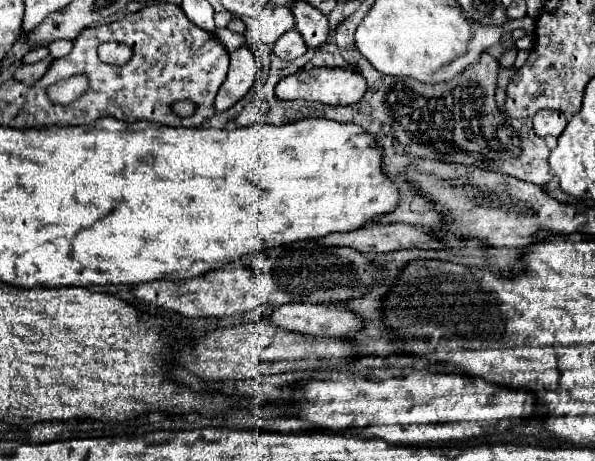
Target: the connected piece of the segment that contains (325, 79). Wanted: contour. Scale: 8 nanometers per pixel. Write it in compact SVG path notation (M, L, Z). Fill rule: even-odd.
M347 67L347 69L303 69L301 73L295 73L293 77L285 77L285 81L279 81L275 87L275 95L283 101L295 101L295 99L305 99L305 101L319 101L325 105L353 105L357 103L367 91L367 81L365 77Z

